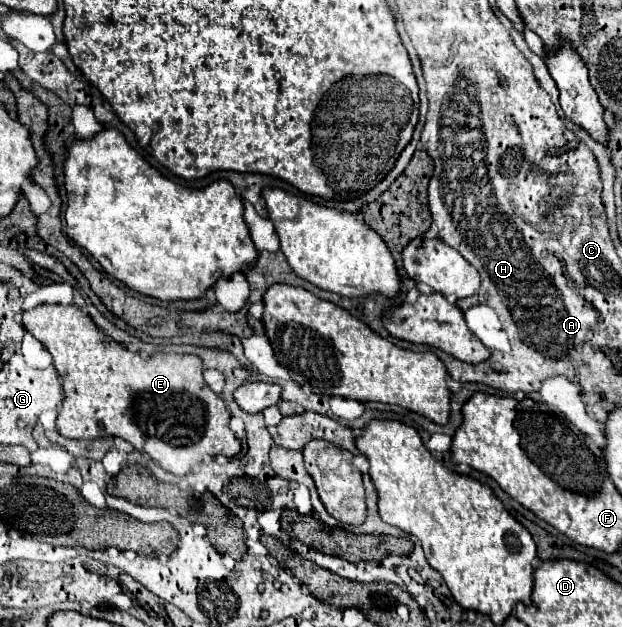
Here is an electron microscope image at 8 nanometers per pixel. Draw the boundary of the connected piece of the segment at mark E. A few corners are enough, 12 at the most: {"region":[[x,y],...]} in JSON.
{"region":[[76,305],[24,311],[56,429],[184,477],[242,445],[196,355],[146,359]]}

